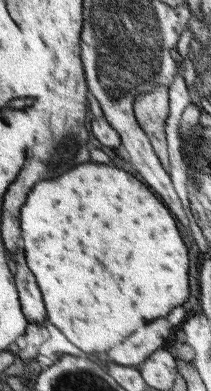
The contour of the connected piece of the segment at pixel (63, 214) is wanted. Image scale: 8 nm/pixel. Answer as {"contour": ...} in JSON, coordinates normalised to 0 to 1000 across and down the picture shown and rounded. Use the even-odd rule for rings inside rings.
{"contour":[[[379,419],[256,460],[199,460],[95,532],[95,563],[104,593],[123,593],[123,665],[218,747],[237,829],[417,905],[512,900],[645,839],[787,808],[900,757],[891,639],[825,552],[664,460],[588,435]]]}

